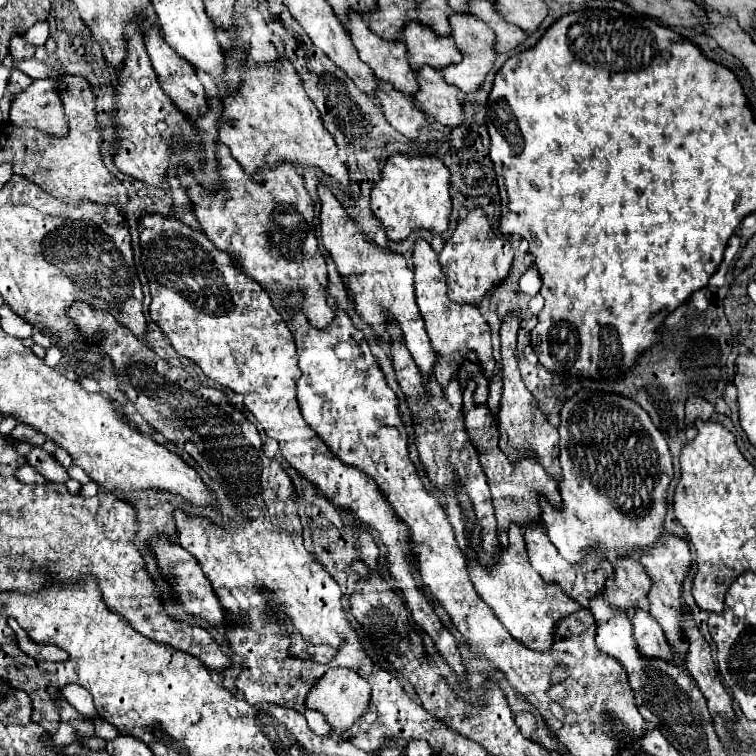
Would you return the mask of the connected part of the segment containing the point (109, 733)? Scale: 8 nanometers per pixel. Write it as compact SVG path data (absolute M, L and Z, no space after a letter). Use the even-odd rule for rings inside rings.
M95 719L93 723L95 723L95 733L97 733L99 737L107 739L107 741L109 741L109 739L115 739L115 737L119 735L119 731L117 731L111 723L107 723L107 721L103 721L103 719L99 719L99 721Z

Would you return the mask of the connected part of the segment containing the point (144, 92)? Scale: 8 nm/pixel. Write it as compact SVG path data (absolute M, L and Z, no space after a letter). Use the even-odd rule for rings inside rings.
M125 23L123 33L125 33L127 51L121 67L117 69L117 81L115 81L113 117L115 117L119 139L113 143L115 145L113 161L119 171L145 181L151 187L167 189L167 183L163 181L165 181L165 171L169 167L167 151L171 147L171 135L177 133L187 141L195 141L195 143L199 143L199 139L195 129L181 115L181 111L173 107L171 99L161 91L155 71L149 63L141 29L137 27L137 23Z

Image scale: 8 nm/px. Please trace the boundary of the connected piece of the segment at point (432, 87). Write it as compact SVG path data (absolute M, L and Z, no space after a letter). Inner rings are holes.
M433 67L415 69L415 79L419 91L413 93L413 103L431 119L457 127L463 123L461 101L457 99L457 89L445 83L441 71Z

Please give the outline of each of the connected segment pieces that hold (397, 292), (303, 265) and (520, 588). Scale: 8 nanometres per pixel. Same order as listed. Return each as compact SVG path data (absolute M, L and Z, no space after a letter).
M319 183L319 187L317 187L317 195L321 201L321 215L319 215L321 239L323 239L323 245L327 247L327 251L331 253L339 275L347 283L347 289L349 289L353 303L355 303L355 309L369 325L373 325L381 343L387 343L387 337L389 337L385 333L387 317L383 313L383 311L389 311L393 315L393 319L397 319L403 329L405 343L407 343L411 357L415 359L421 373L427 377L433 371L435 353L431 349L429 337L423 327L423 319L421 319L417 303L415 303L413 269L407 267L407 261L401 253L395 253L391 249L383 249L375 241L369 241L365 237L365 233L361 231L359 223L345 211L345 207L337 201L337 197L331 193L331 189L327 189L323 183Z
M215 141L215 153L217 153L217 173L223 181L221 189L217 191L207 191L201 183L197 183L189 167L185 165L177 167L177 177L189 193L189 199L193 203L193 213L203 233L215 243L217 249L227 251L233 263L245 269L253 281L277 293L277 297L289 291L301 291L303 293L301 307L305 307L305 313L311 319L311 323L317 327L327 327L327 323L333 319L333 311L327 305L327 267L317 247L315 229L313 229L313 201L307 189L303 187L303 177L297 173L297 169L291 163L285 161L281 161L275 169L265 169L251 175L243 171L243 167L233 159L233 155L229 155L229 149L219 141Z
M461 481L455 483L453 491L457 491L455 495L459 497L461 509L465 519L469 519L467 525L471 525L473 529L469 529L469 533L465 533L467 539L467 549L465 549L465 561L467 561L467 571L469 577L475 585L477 595L493 609L493 613L497 615L497 619L507 627L507 631L519 639L523 645L535 649L535 651L547 651L549 643L553 641L553 627L557 625L557 621L563 615L575 613L581 609L581 605L577 601L573 601L559 583L547 583L537 571L531 569L527 555L525 555L525 541L521 535L521 527L519 525L511 525L509 527L509 547L501 547L499 557L493 565L481 565L479 563L479 555L473 549L473 545L477 545L481 541L481 527L477 527L475 523L475 511L473 505L469 501L469 495L463 487Z

